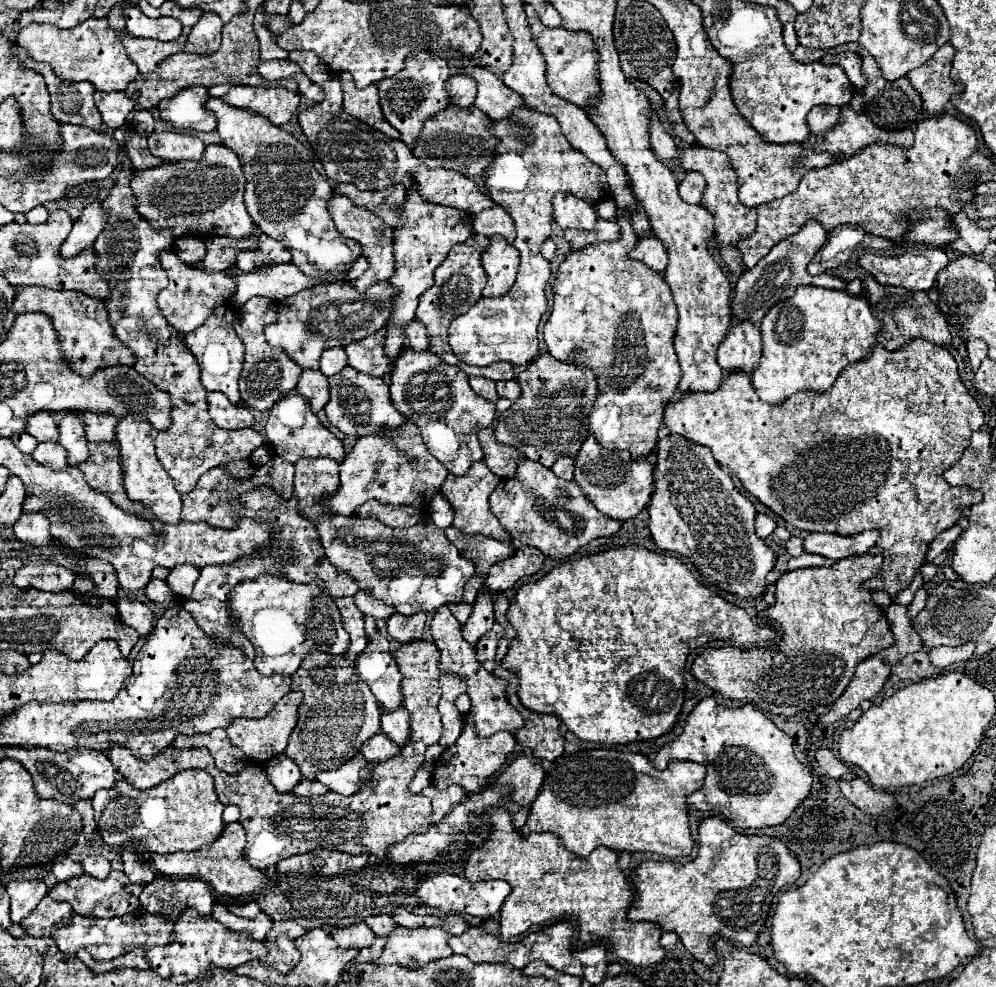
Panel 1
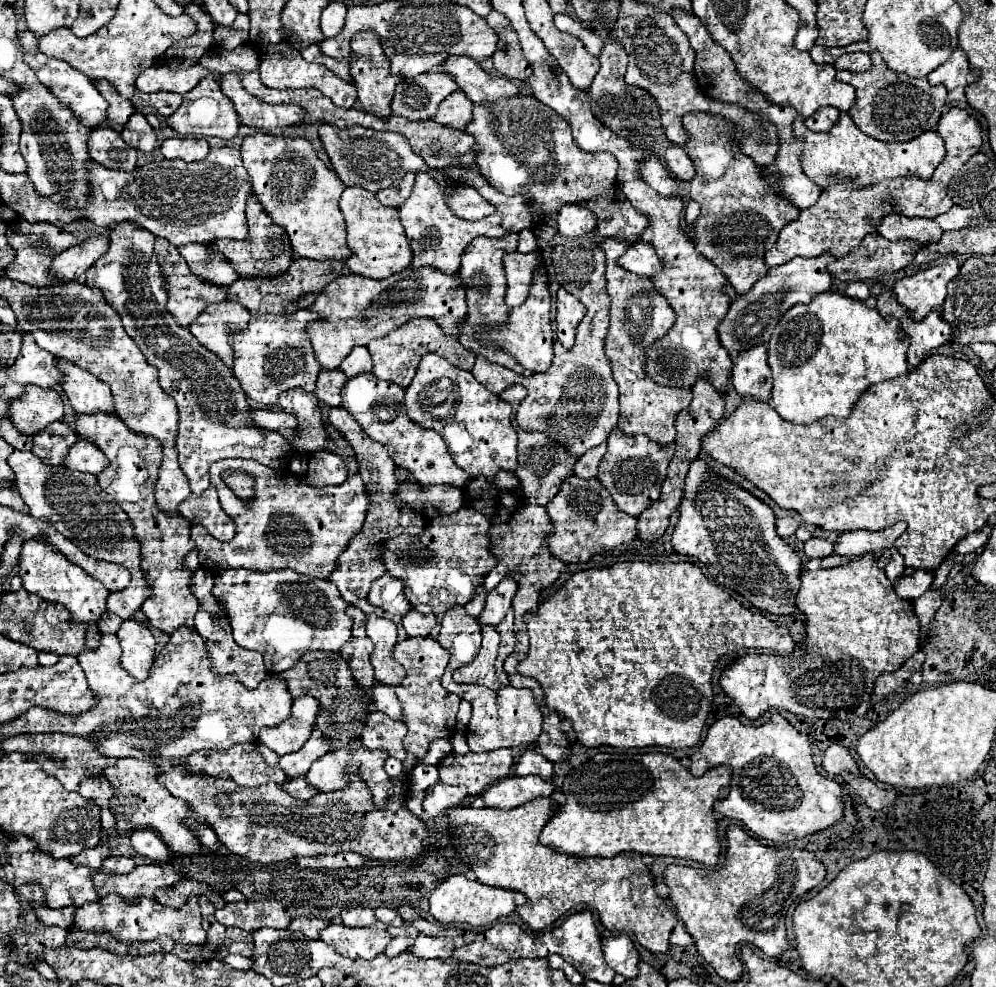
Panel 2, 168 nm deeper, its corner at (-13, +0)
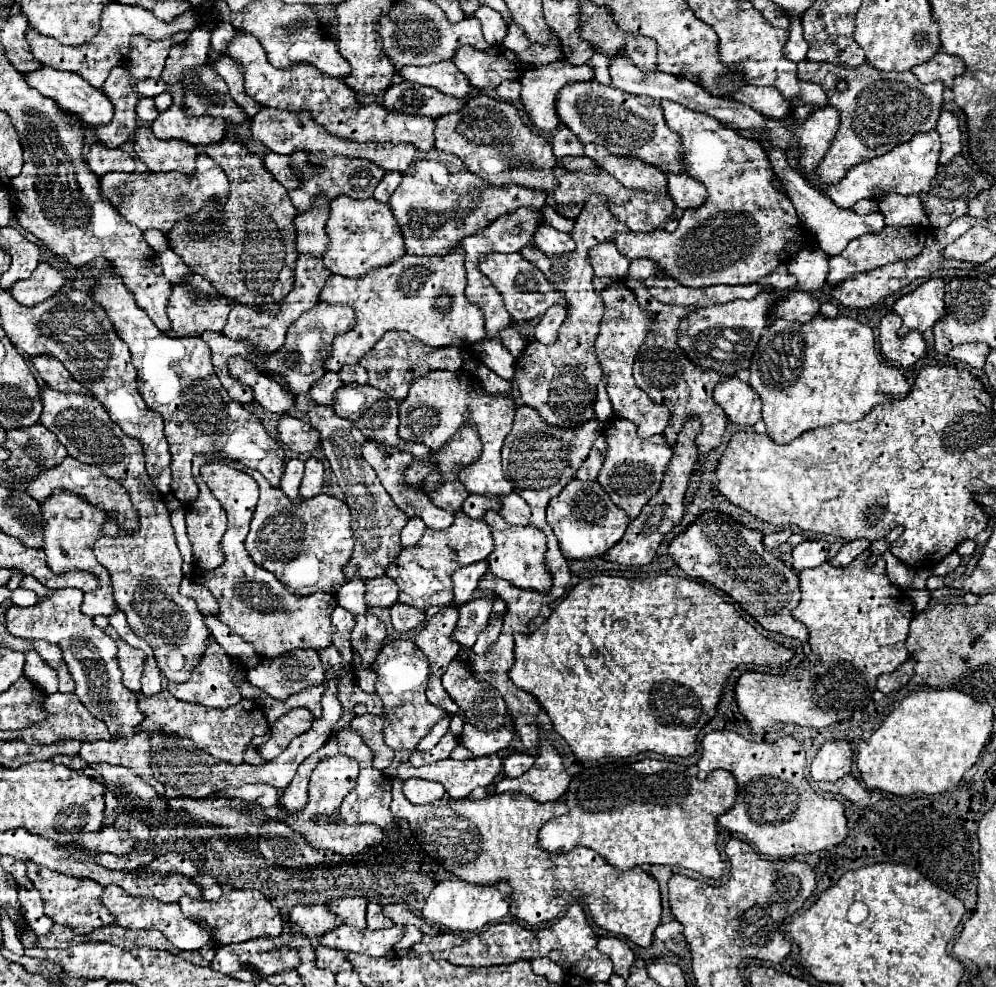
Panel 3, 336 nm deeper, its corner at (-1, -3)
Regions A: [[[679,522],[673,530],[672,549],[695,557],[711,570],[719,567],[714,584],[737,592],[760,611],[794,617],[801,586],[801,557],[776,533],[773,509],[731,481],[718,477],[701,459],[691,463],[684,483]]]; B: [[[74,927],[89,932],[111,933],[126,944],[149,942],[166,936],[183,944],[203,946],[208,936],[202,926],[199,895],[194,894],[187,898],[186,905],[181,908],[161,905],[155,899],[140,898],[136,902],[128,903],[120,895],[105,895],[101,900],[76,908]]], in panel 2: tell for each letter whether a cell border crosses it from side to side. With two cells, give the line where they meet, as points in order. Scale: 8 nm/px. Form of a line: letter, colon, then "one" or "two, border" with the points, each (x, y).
A: one
B: one

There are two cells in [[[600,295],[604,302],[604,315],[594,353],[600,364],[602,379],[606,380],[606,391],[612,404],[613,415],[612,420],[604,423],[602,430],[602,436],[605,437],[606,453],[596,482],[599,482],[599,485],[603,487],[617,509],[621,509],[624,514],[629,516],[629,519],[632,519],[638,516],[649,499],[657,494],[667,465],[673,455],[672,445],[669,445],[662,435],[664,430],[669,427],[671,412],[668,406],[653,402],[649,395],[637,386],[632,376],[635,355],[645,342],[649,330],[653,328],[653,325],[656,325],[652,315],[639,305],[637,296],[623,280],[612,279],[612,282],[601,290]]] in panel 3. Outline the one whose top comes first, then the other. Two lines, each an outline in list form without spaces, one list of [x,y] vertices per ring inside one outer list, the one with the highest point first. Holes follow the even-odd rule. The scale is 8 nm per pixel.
[[[612,279],[612,282],[601,290],[600,295],[604,302],[604,315],[594,353],[600,364],[602,379],[606,380],[606,391],[612,404],[612,417],[633,422],[637,427],[637,436],[642,440],[662,435],[671,421],[669,407],[653,402],[649,395],[637,386],[632,376],[635,355],[656,323],[650,312],[639,305],[637,296],[623,280]]]
[[[614,417],[604,423],[602,436],[605,437],[606,453],[596,482],[603,487],[617,509],[621,509],[629,519],[635,518],[649,499],[657,494],[673,455],[672,445],[665,441],[663,435],[642,440],[637,436],[637,427],[633,422]]]

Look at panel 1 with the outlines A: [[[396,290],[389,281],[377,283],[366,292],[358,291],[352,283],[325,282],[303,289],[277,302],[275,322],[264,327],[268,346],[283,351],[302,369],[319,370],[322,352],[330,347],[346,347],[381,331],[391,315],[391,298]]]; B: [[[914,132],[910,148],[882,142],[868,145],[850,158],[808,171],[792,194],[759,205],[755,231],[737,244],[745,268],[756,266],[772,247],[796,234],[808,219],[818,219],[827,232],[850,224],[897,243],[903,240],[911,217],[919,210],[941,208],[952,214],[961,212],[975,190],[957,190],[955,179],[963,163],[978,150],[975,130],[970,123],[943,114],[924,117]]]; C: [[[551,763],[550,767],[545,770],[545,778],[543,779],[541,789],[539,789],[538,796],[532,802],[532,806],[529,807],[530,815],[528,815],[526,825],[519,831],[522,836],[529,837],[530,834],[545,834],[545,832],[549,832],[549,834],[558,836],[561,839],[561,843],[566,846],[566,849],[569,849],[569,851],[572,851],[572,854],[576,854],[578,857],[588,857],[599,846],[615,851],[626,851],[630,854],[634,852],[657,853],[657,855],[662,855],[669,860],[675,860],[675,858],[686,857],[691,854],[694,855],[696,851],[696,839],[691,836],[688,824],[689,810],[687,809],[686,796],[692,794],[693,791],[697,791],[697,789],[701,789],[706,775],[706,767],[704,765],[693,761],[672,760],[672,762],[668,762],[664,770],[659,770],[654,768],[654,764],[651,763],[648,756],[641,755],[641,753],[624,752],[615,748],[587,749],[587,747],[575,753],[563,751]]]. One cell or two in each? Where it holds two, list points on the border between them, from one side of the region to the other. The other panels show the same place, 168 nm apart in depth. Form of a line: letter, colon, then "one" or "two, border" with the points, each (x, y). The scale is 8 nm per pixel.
A: one
B: one
C: one

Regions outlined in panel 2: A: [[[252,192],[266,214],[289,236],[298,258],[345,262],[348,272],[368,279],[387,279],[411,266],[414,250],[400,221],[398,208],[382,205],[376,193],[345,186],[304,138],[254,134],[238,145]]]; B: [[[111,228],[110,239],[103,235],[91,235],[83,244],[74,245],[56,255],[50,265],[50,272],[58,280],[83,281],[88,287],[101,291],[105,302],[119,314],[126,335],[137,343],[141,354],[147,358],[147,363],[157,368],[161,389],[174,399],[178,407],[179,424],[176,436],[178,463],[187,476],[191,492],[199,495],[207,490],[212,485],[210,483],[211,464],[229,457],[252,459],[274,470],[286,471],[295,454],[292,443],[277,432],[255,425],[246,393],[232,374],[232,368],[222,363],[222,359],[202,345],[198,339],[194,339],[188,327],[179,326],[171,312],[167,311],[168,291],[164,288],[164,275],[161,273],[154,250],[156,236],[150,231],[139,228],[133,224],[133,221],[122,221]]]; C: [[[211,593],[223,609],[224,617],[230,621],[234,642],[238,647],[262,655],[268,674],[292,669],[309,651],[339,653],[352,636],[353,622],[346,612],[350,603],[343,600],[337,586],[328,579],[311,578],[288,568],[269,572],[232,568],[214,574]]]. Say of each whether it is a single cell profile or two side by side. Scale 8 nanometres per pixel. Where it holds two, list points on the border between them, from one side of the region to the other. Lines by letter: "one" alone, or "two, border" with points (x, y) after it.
A: two, border (345, 186), (337, 203), (345, 222), (345, 239), (350, 252), (346, 262)
B: two, border (110, 239), (107, 250), (84, 273), (83, 280)
C: one

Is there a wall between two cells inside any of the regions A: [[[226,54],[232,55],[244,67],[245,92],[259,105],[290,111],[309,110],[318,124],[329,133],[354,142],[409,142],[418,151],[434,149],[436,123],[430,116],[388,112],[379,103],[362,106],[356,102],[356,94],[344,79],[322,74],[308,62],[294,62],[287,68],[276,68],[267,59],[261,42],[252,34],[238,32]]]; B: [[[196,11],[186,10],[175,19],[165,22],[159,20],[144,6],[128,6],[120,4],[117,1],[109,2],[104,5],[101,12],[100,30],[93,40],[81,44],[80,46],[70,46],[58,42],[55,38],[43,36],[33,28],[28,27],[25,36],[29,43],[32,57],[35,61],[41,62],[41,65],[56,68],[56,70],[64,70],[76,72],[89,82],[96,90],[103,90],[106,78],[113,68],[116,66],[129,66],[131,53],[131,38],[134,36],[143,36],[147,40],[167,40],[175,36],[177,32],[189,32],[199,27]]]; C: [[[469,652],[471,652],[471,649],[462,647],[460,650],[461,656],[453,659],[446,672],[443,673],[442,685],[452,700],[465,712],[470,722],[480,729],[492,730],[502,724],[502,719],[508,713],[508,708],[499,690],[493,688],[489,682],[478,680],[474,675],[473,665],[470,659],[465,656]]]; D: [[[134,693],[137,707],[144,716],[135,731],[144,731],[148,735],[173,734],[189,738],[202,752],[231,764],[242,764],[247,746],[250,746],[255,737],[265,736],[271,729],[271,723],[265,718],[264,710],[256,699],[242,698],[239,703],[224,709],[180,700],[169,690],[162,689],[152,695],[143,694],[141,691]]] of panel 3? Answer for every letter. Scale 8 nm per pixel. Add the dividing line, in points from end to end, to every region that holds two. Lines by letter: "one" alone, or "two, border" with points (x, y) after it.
A: one
B: one
C: one
D: one

